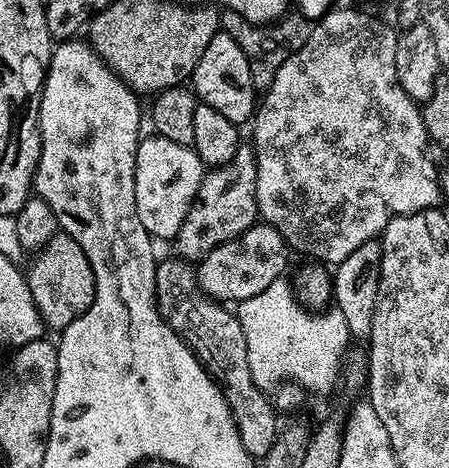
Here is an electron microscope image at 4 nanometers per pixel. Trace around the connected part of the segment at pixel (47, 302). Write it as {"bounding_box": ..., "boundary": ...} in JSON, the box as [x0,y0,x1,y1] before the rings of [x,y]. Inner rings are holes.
{"bounding_box":[26,231,96,331],"boundary":[[[63,231],[55,233],[31,259],[32,266],[26,269],[30,295],[45,326],[49,330],[63,331],[87,311],[90,303],[94,303],[96,280],[90,259],[86,259],[86,251],[82,251],[82,247],[78,247],[78,243]]]}

